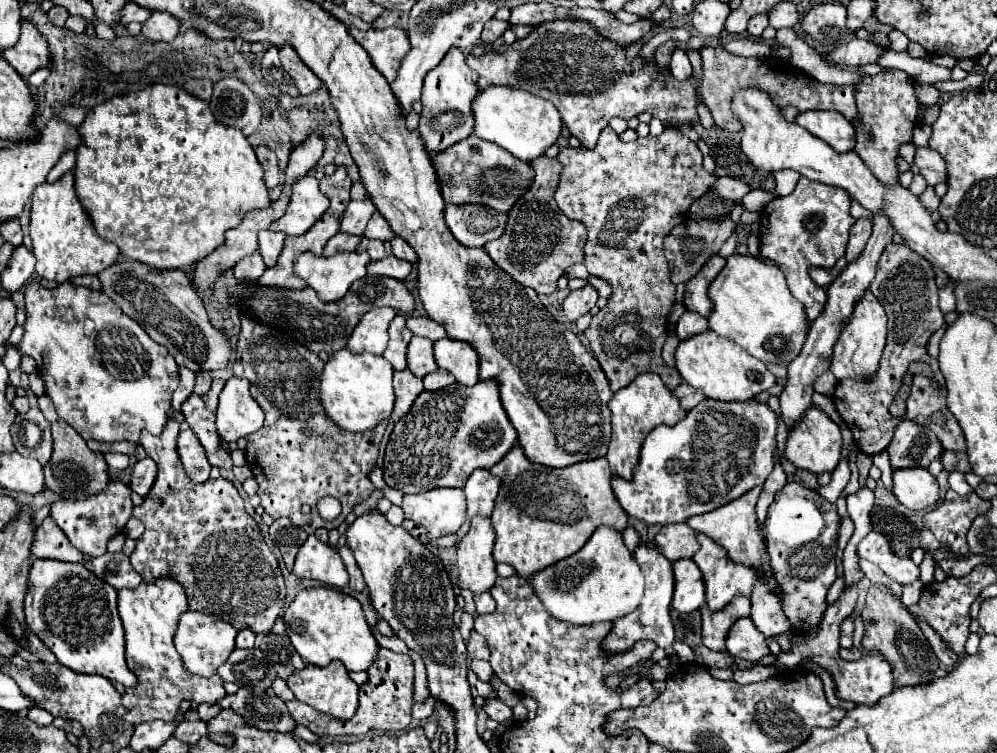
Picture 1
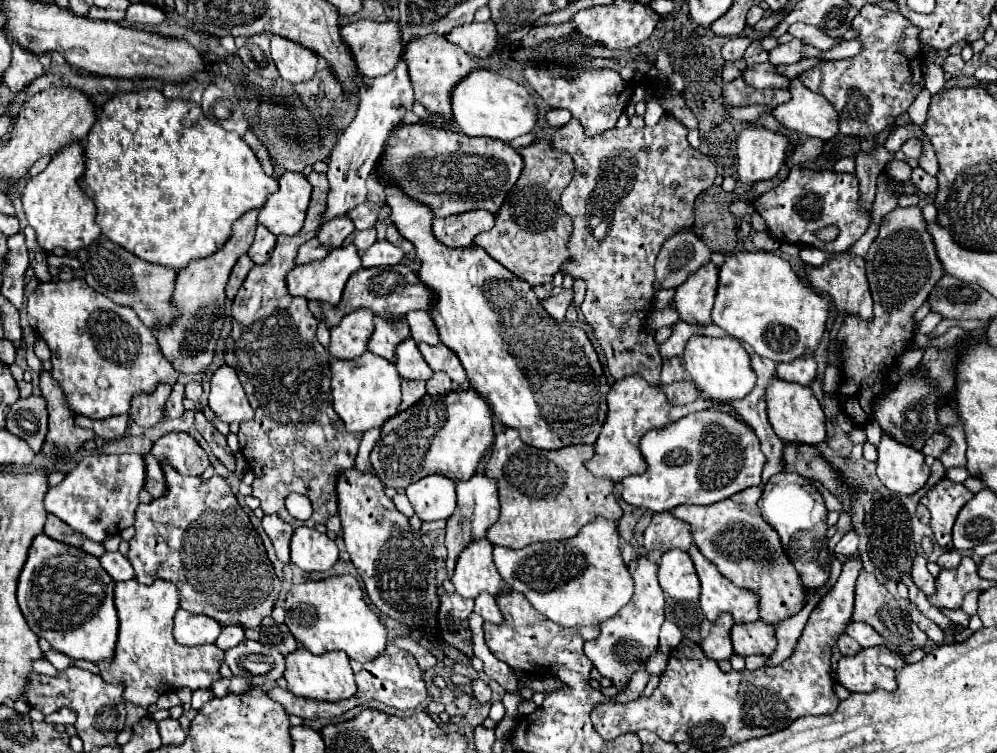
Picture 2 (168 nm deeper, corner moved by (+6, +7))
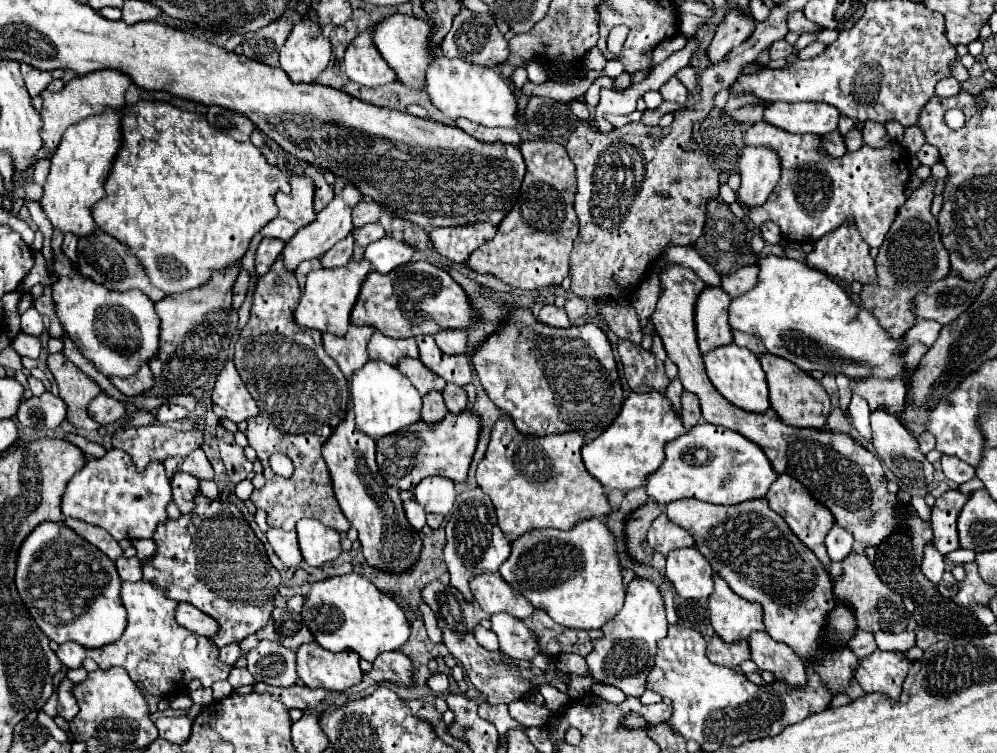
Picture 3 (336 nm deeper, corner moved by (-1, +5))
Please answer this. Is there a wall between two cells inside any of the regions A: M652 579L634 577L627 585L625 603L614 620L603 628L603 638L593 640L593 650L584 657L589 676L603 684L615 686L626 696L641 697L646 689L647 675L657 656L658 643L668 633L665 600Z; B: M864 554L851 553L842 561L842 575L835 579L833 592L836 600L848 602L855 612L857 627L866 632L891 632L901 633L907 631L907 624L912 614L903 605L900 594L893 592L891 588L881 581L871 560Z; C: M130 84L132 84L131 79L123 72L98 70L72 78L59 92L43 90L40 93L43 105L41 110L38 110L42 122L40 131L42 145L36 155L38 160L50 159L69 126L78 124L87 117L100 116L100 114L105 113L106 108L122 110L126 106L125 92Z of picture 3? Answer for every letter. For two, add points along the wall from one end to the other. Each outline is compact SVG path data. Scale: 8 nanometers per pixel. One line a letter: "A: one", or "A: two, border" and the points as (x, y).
A: one
B: one
C: one

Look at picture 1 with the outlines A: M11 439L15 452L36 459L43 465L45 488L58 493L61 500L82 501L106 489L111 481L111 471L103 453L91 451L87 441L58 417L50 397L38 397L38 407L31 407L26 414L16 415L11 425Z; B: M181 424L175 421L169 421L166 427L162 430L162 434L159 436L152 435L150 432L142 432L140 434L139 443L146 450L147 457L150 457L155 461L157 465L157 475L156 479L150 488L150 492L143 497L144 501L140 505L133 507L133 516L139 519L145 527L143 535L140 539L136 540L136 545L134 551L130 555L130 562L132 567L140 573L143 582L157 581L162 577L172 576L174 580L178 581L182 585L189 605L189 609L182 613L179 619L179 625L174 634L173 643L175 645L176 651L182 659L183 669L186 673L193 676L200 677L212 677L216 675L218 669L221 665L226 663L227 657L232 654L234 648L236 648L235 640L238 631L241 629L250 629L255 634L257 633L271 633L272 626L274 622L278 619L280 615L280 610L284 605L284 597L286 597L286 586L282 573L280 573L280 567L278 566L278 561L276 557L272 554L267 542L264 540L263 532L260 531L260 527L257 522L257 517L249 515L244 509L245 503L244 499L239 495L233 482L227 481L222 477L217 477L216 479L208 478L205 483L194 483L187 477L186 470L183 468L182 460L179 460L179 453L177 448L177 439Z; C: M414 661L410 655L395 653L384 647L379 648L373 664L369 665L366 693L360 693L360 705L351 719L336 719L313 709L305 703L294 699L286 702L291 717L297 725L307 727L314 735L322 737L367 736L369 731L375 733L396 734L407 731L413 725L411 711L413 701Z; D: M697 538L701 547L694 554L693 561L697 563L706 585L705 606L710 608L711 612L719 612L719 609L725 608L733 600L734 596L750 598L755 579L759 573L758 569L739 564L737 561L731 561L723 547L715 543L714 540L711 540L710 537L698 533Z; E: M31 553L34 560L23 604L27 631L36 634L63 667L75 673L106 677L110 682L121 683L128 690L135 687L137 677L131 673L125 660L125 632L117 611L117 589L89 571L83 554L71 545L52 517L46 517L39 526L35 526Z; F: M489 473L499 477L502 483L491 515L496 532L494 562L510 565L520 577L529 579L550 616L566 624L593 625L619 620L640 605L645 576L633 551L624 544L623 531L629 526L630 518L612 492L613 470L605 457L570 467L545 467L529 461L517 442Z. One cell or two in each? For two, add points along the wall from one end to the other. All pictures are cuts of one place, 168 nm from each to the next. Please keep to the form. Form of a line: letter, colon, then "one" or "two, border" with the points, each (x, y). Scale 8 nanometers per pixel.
A: two, border (38, 405), (49, 423), (52, 438), (51, 457), (44, 466)
B: two, border (189, 608), (206, 612), (225, 620), (237, 631)
C: one
D: one
E: two, border (34, 559), (49, 558), (66, 562), (84, 561)
F: two, border (622, 532), (610, 526), (599, 526), (576, 552), (535, 572), (529, 579)

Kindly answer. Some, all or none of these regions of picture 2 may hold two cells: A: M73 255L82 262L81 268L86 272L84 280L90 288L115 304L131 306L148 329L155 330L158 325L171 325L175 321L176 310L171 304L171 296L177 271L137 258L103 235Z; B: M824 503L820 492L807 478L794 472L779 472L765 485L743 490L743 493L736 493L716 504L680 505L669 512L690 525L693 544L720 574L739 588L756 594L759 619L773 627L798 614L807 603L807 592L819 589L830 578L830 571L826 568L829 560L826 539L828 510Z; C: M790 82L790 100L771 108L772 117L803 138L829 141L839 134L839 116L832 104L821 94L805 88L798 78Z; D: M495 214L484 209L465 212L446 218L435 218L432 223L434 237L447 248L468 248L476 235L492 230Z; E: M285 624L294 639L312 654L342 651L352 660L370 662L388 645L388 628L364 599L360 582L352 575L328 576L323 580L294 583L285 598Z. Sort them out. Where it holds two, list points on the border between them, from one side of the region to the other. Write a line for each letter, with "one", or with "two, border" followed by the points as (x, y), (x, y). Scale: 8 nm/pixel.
A: one
B: two, border (762, 486), (758, 501), (761, 516), (775, 529), (807, 591)
C: one
D: one
E: one

